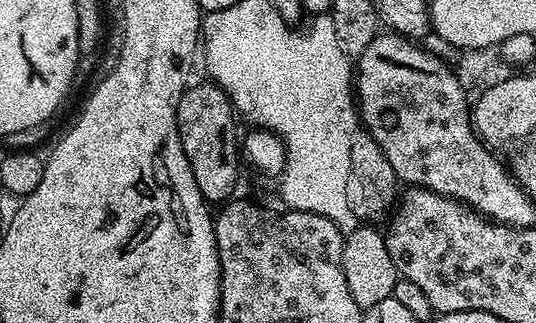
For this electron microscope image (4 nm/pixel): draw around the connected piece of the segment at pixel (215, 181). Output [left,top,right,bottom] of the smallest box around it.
[178,83,240,203]

